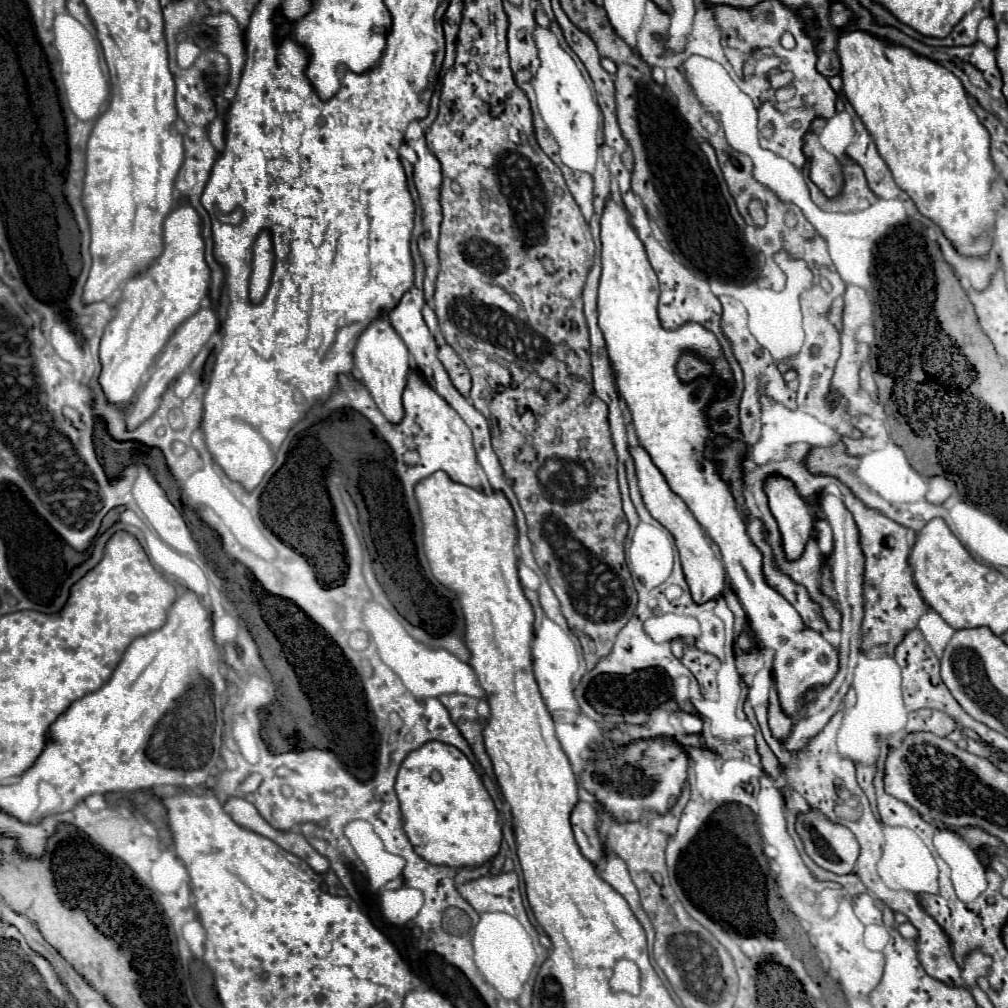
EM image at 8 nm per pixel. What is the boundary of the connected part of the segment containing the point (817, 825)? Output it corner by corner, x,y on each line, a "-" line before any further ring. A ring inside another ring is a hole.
811,809
797,819
797,833
803,837
805,853
823,869
833,873
851,873
859,855
859,845
853,833

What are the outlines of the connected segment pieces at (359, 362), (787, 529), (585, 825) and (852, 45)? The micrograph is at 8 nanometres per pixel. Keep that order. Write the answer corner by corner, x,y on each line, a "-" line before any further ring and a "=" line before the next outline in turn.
381,311
381,315
359,335
357,345
353,349
353,365
359,371
361,383
367,387
367,391
375,399
381,413
393,423
401,421
403,417
401,393
405,389
405,377
411,365
409,365
409,351
405,343
401,343
401,337
397,335
397,331
393,331
387,311
=
771,473
763,481
769,509
779,525
781,543
789,559
799,559
805,551
805,543
817,535
815,511
793,491
793,483
779,473
=
577,801
577,805
571,811
571,827
581,853
591,863
597,863
603,857
603,849
595,831
595,821
597,821
595,807
585,801
=
833,3
833,15
829,15
829,19
833,19
833,27
841,31
837,55
841,59
843,93
875,139
877,151
891,169
895,183
915,201
925,217
933,219
943,229
957,251
963,255
985,255
991,249
991,231
997,211
1005,201
1005,193
1001,175
989,157
989,133
971,109
961,81
949,69
903,45
895,45
867,31
849,31
847,27
853,23
853,15
849,15
845,3

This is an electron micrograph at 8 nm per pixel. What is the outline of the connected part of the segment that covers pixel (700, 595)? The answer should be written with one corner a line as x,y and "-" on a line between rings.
631,445
629,453
631,453
631,457
635,461
635,467
637,467
637,481
639,481
639,489
641,489
645,507
649,509
653,519
657,519
675,539
675,545
679,549
681,565
683,565
683,571
685,571
685,577
687,577
693,599
697,603
717,599
725,589
727,575
725,575
725,569
723,569
723,563
721,563
717,551
713,549
711,539
705,535
705,531
697,523
697,519
693,519
693,513
685,505
685,501
677,493
673,493
671,487
665,483
665,477
661,475
657,465
651,461
649,453
641,445

